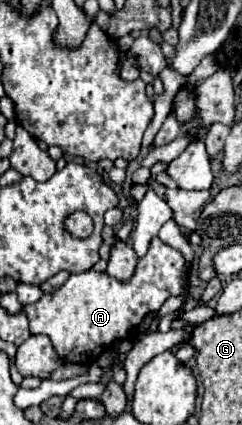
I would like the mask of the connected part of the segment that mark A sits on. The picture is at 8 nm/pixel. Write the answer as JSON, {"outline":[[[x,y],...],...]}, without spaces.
{"outline":[[[156,236],[152,238],[146,256],[138,260],[130,280],[114,280],[108,272],[96,270],[72,274],[56,292],[44,294],[34,304],[26,304],[24,312],[30,322],[30,332],[48,336],[64,362],[86,364],[120,340],[132,338],[144,318],[158,312],[168,298],[182,296],[190,290],[192,284],[186,276],[184,254]]]}

